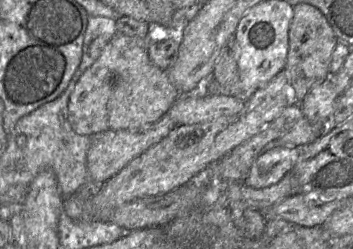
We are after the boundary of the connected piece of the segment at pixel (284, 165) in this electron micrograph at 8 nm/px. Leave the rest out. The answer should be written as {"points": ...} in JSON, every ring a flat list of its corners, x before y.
{"points":[[277,147,261,154,252,164,245,184,262,188,278,183,291,172,303,148]]}

